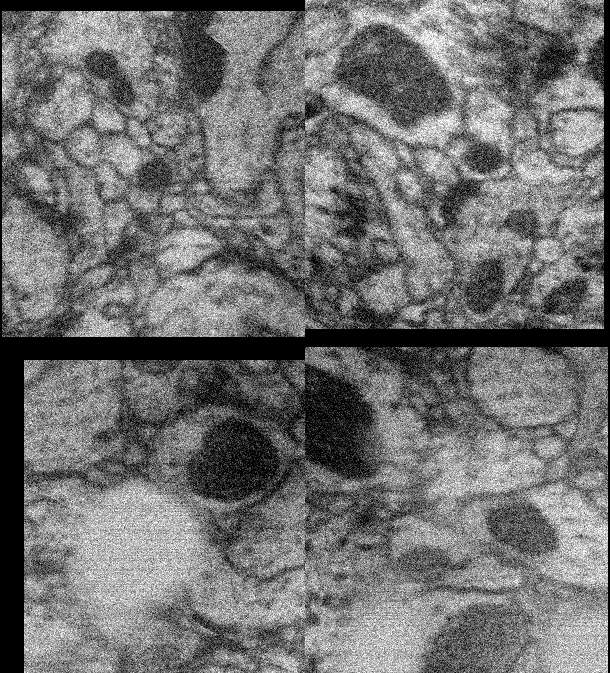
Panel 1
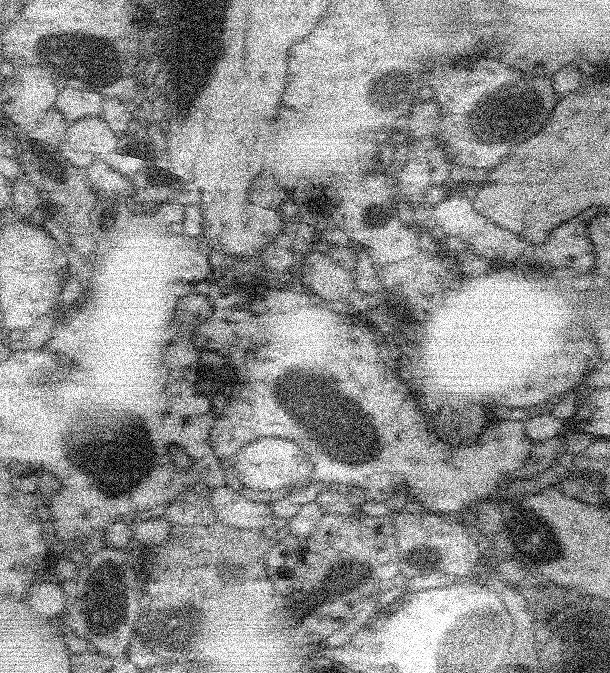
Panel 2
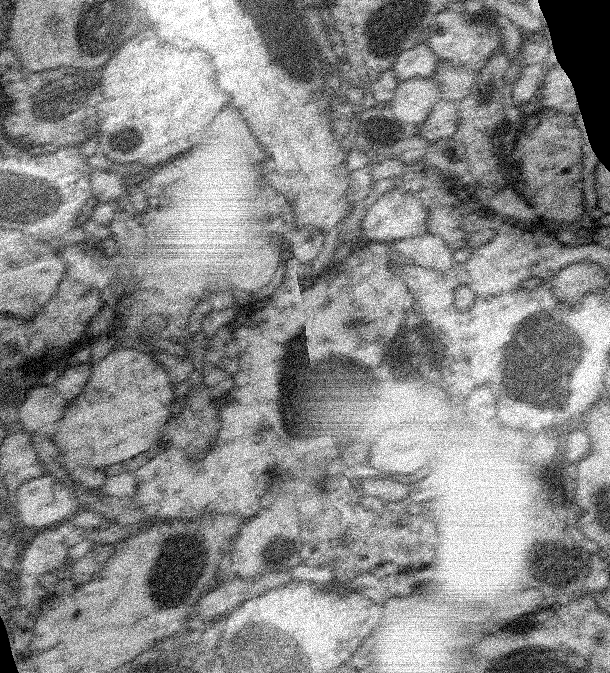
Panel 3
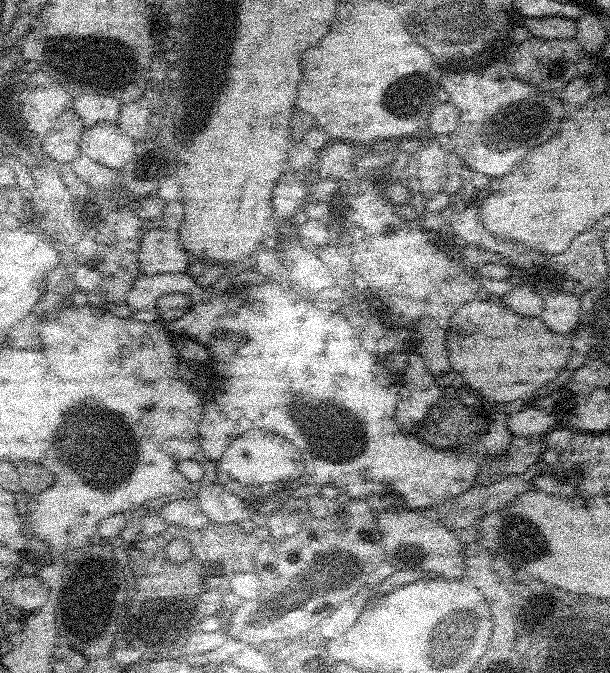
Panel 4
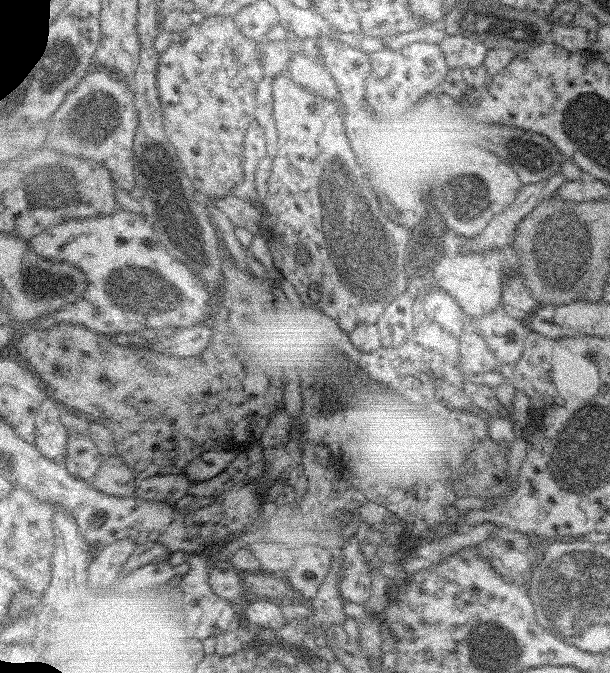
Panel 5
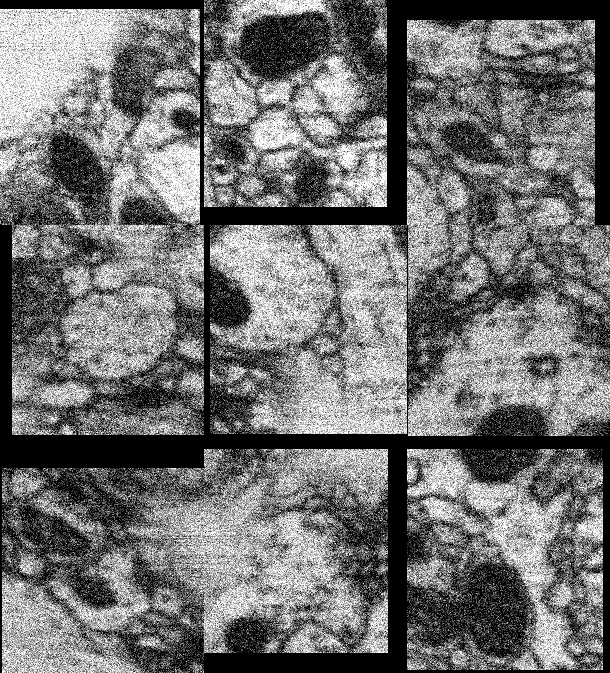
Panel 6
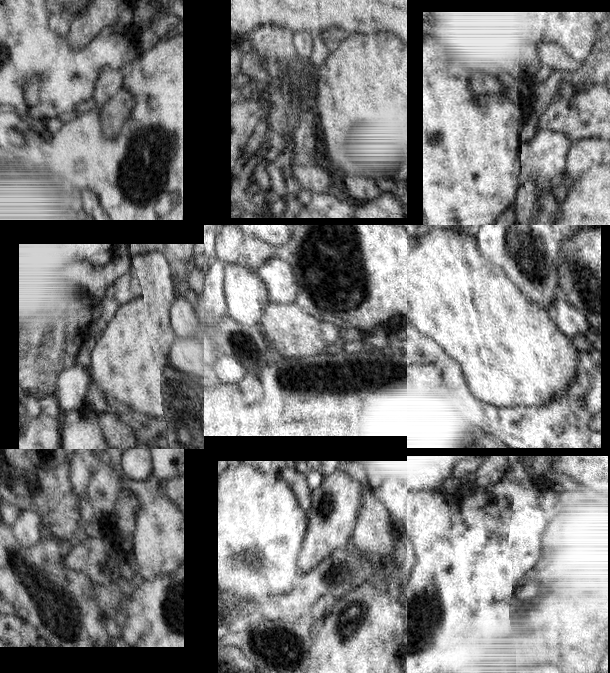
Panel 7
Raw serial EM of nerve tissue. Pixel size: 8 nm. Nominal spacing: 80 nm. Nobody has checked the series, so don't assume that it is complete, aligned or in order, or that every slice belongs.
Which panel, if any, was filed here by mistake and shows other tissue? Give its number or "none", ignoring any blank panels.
5

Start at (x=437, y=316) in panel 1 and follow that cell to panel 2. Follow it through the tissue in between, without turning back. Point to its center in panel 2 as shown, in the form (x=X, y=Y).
(x=89, y=669)

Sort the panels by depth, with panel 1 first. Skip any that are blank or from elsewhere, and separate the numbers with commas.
1, 3, 2, 4, 7, 6

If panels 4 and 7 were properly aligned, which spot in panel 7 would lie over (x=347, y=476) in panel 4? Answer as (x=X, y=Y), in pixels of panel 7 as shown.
(x=151, y=620)

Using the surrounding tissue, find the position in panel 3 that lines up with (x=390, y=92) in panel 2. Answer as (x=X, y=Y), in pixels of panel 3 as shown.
(x=126, y=142)

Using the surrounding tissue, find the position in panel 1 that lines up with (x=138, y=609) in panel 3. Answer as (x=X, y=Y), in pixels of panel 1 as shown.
(x=576, y=556)

